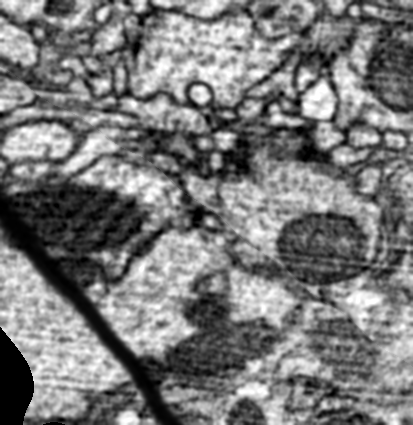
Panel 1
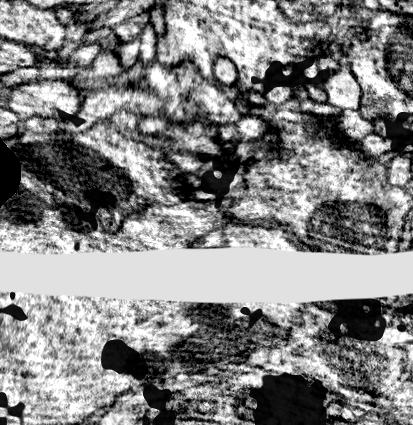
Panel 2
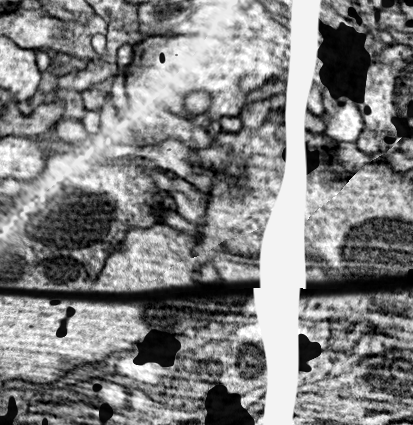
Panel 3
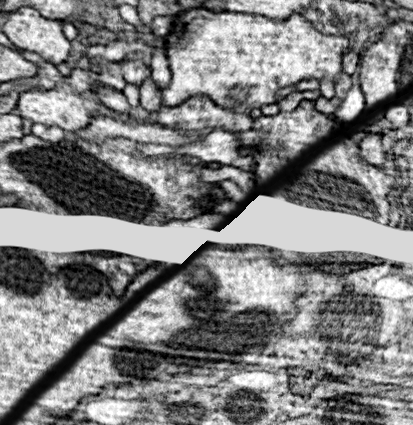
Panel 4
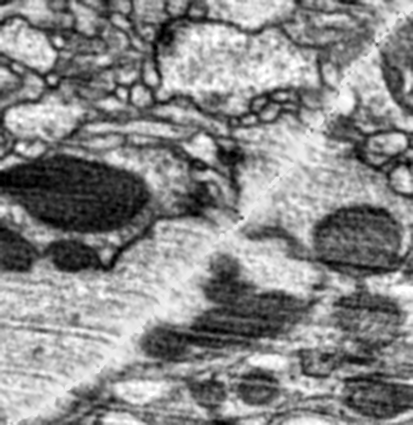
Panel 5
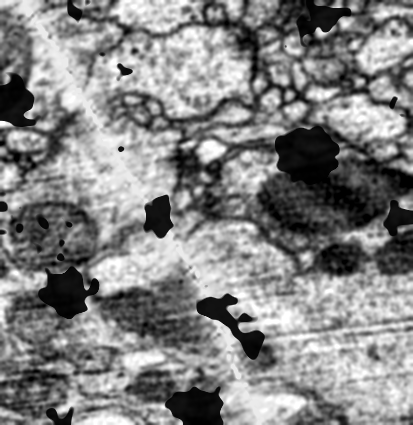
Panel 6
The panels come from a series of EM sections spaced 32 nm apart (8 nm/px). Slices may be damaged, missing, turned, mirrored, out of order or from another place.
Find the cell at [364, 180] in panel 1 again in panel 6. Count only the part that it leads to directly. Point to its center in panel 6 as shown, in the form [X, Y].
[10, 178]

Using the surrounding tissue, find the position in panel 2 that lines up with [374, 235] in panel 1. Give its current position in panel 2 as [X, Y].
[397, 225]

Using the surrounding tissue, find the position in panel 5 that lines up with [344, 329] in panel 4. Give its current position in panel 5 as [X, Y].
[360, 321]

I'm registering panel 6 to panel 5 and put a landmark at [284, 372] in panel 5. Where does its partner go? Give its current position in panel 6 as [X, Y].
[129, 369]

